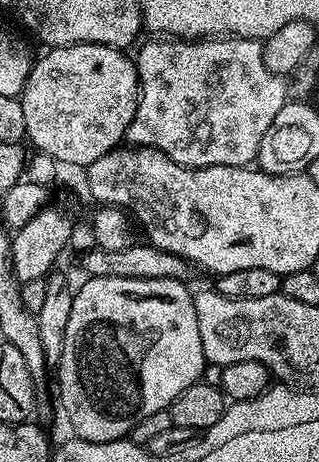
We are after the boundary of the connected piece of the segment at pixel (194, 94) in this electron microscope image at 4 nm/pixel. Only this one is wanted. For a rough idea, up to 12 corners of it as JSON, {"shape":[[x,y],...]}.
{"shape":[[155,36],[127,129],[194,170],[251,166],[289,100],[263,42]]}

